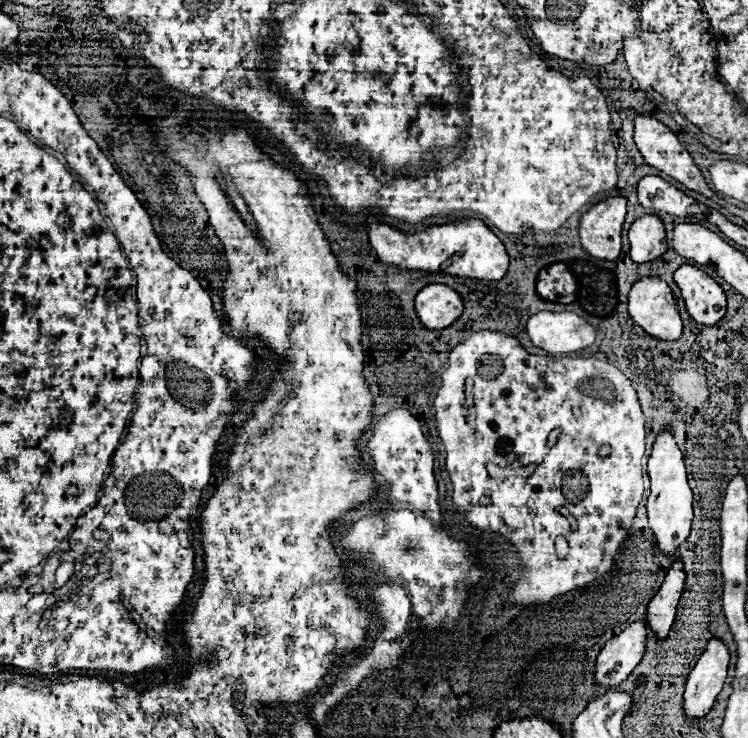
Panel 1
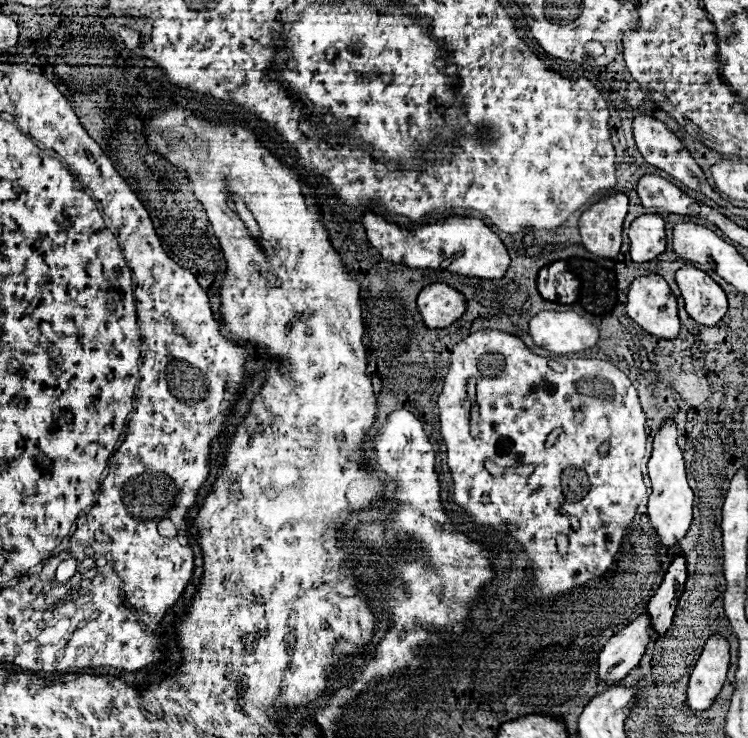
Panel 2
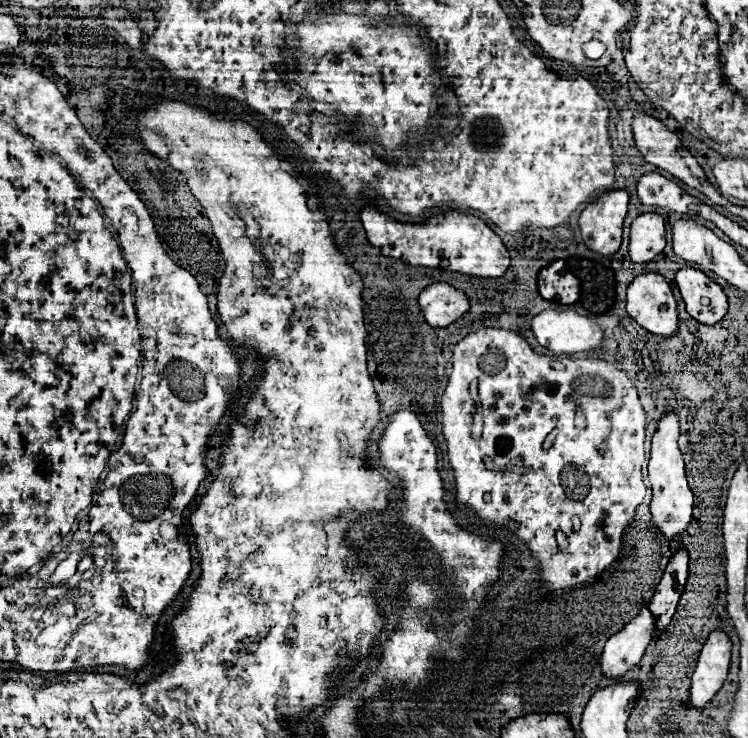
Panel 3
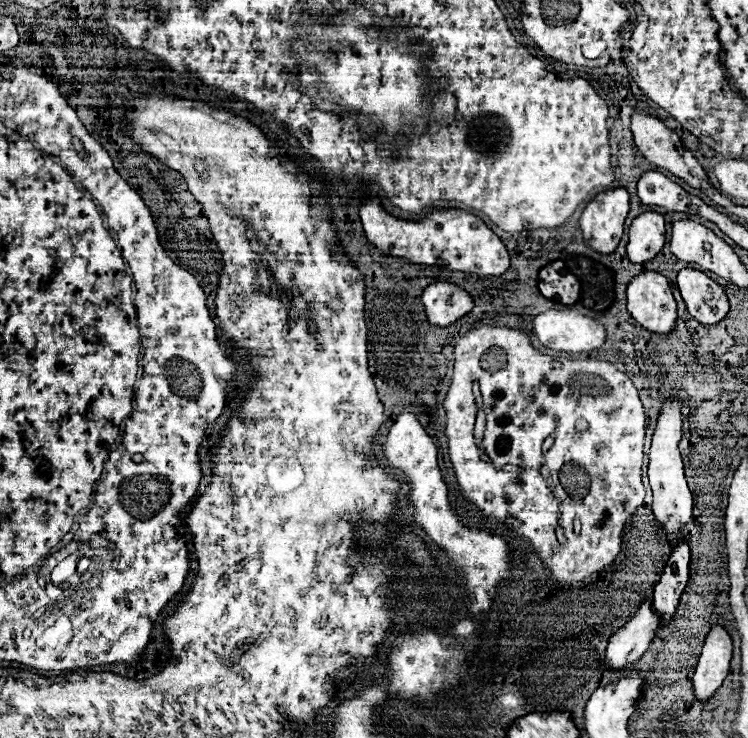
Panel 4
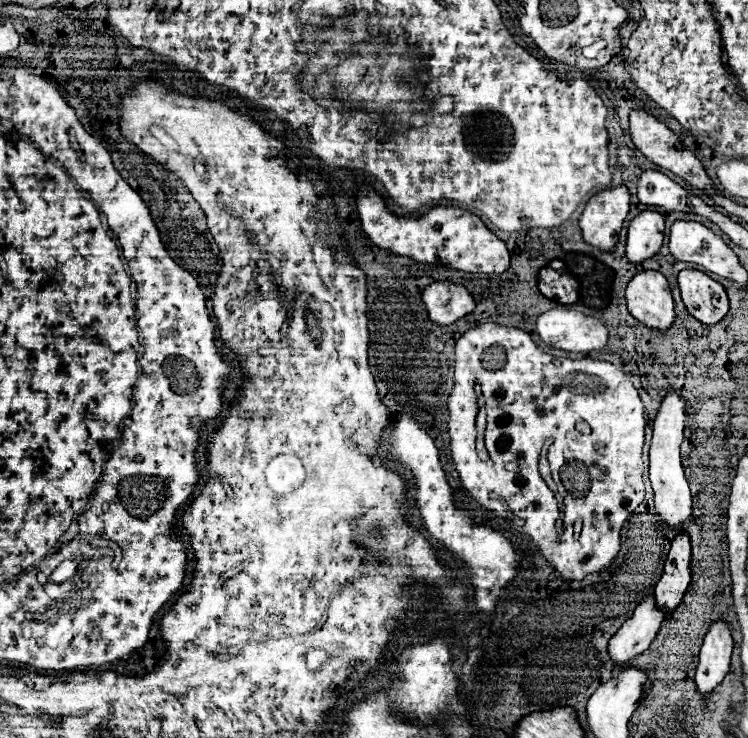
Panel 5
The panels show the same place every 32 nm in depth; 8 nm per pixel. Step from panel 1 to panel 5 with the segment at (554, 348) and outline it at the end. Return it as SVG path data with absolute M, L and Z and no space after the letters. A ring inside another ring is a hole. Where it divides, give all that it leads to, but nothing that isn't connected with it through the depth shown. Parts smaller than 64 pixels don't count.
M548 310L536 318L540 340L556 350L592 352L606 346L608 330L592 316L578 310Z

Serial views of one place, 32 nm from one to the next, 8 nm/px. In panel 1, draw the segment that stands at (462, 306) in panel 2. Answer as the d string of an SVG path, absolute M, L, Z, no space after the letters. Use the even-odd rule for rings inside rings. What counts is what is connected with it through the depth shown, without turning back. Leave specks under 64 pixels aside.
M428 284L414 298L414 310L428 330L448 328L456 322L464 310L464 302L458 292L444 284Z

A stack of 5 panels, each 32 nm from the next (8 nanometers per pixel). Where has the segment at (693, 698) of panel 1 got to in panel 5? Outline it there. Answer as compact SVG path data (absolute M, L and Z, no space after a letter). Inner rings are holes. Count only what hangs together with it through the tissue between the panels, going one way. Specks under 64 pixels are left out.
M714 622L704 638L698 668L696 668L696 688L698 694L708 696L728 674L732 656L732 636L724 622Z

